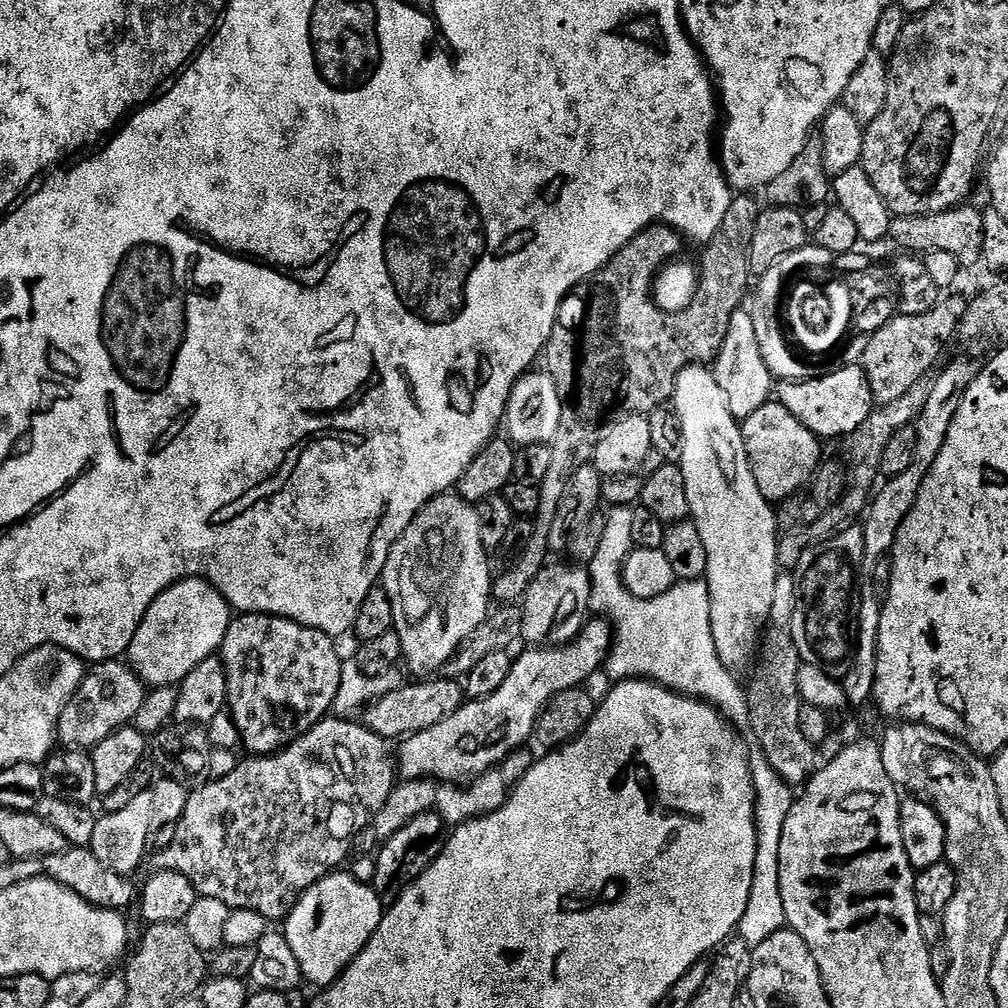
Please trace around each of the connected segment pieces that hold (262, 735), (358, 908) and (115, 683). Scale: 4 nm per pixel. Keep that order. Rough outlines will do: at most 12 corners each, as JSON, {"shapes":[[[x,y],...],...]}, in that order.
{"shapes":[[[240,614],[218,655],[252,756],[333,711],[346,675],[326,633]],[[344,870],[300,896],[282,924],[300,975],[336,983],[386,911]],[[101,660],[60,711],[65,749],[91,750],[133,723],[146,685]]]}

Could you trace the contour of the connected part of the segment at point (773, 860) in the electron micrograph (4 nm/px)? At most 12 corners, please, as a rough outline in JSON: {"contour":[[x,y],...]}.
{"contour":[[760,750],[754,878],[739,939],[766,942],[785,927],[780,847],[794,803]]}

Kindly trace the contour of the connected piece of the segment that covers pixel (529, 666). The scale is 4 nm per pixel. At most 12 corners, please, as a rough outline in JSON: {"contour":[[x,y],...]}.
{"contour":[[592,618],[532,646],[510,678],[398,744],[405,781],[464,786],[533,739],[614,639]]}

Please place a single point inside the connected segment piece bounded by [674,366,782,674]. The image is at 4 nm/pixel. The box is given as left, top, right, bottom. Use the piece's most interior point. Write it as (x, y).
(738, 524)

